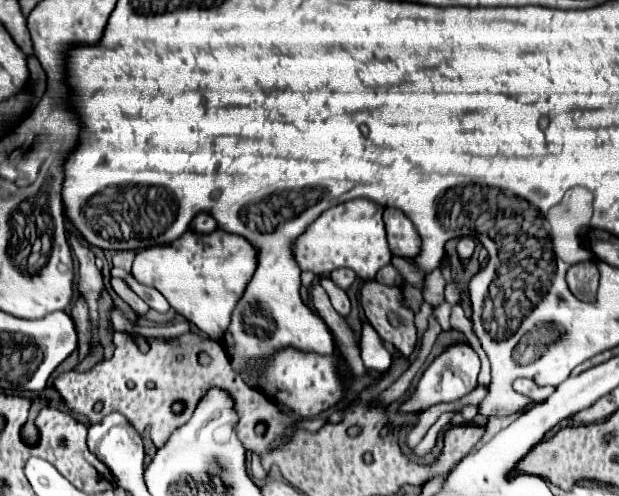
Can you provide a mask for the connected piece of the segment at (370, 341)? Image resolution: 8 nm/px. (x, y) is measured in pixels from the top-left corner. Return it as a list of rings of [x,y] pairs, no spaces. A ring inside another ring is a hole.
[[[364,324],[362,338],[360,338],[360,350],[362,350],[362,360],[368,370],[385,373],[392,364],[391,353],[382,346],[382,340],[378,338],[376,330],[370,324]]]

